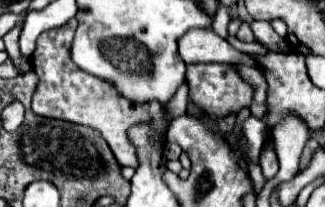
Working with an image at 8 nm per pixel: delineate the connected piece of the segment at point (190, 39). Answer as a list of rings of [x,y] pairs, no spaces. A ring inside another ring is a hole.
[[[191,28],[183,38],[179,38],[179,54],[184,62],[221,62],[221,64],[237,64],[243,62],[247,66],[257,66],[257,62],[249,54],[241,54],[227,40],[217,36],[213,30],[203,32],[203,28]]]

